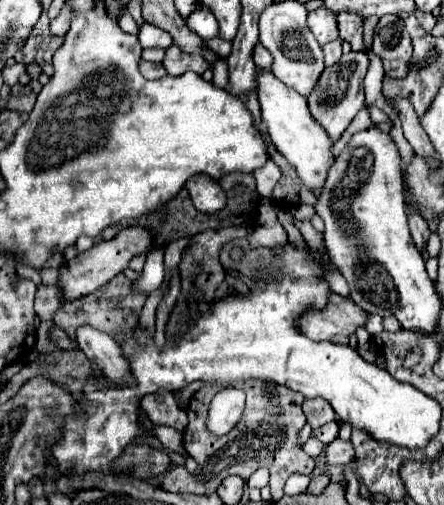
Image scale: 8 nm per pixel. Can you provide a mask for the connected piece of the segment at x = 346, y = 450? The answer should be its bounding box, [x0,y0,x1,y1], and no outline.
[324,439,354,465]

